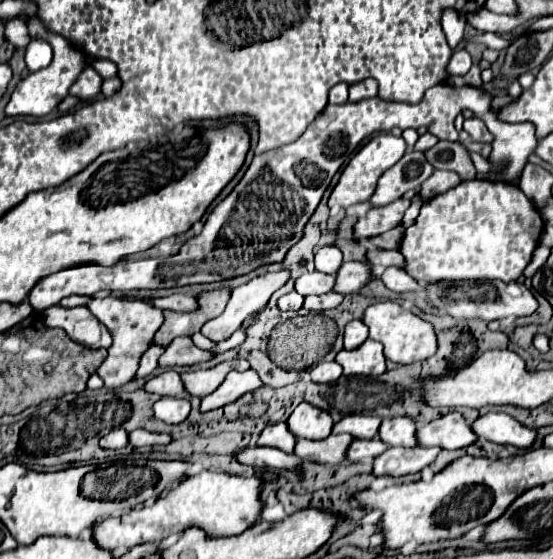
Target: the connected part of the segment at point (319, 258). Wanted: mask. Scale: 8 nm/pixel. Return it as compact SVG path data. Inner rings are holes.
M336 245L320 247L316 251L316 255L314 255L314 265L316 265L316 271L334 275L338 271L338 267L342 265L342 253L340 253L340 249Z

